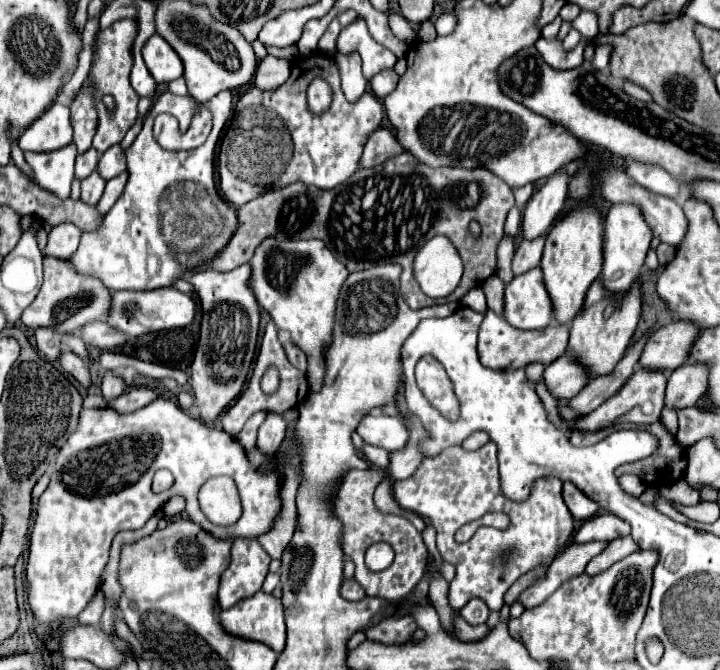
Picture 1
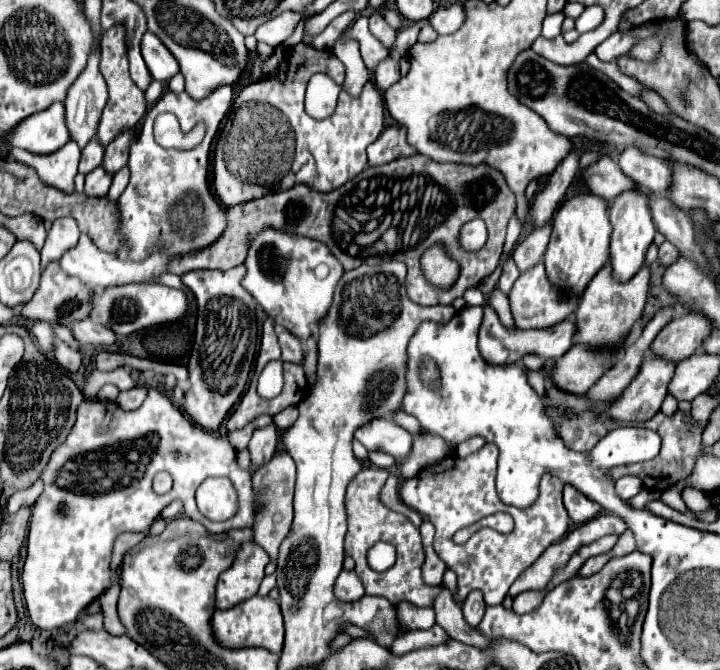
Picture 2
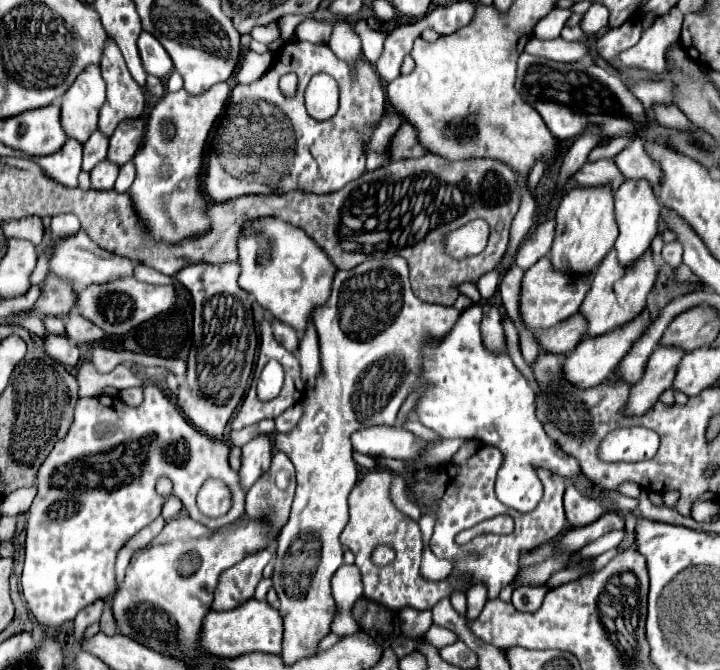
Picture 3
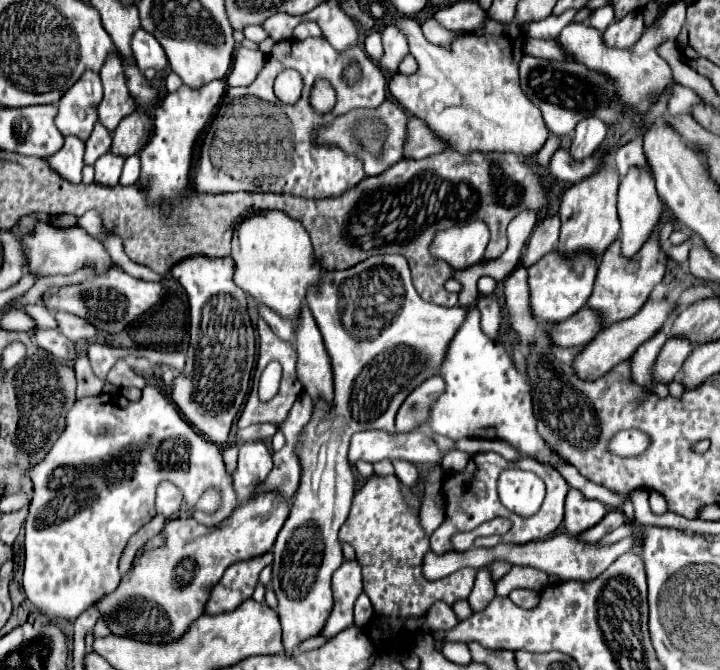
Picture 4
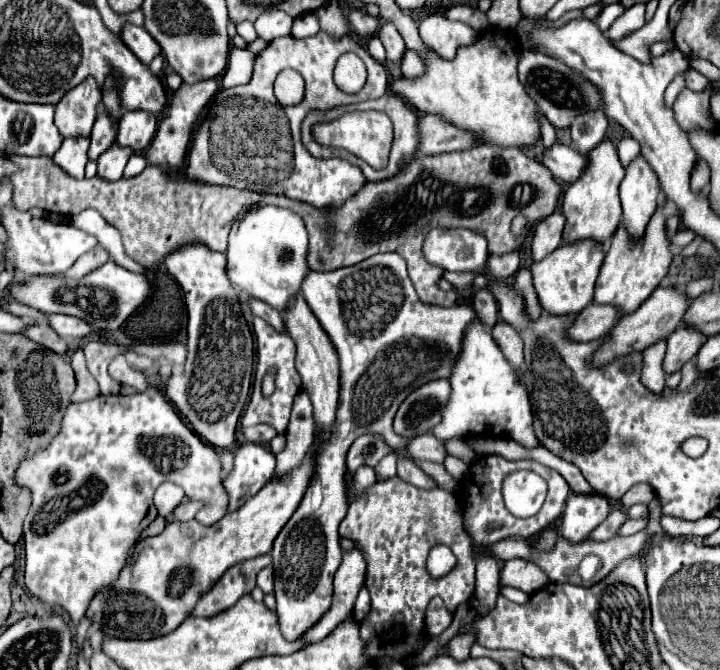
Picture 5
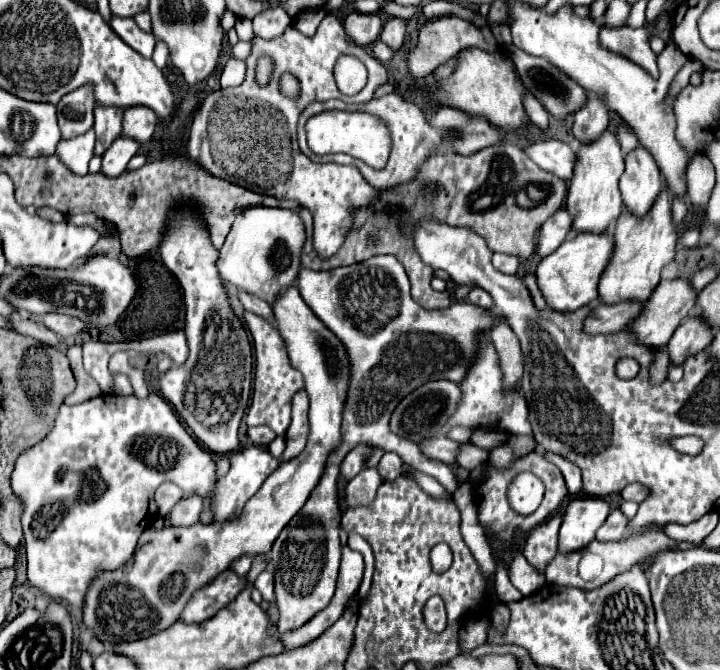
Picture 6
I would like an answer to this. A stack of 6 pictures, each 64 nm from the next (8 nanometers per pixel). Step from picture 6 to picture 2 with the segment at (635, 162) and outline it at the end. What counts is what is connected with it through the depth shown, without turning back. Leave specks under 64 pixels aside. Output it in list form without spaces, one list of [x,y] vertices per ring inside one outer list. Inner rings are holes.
[[[624,192],[622,196],[618,196],[610,208],[608,208],[608,216],[610,216],[610,224],[612,224],[612,240],[610,240],[610,268],[612,268],[612,276],[618,282],[628,282],[642,266],[644,266],[644,256],[648,246],[654,240],[656,228],[652,224],[650,218],[650,208],[648,208],[648,198],[640,192]]]

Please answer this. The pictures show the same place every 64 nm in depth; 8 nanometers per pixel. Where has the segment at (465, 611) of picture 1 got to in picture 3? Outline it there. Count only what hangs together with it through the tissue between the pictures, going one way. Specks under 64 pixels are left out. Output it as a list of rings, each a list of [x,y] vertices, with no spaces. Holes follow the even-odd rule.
[[[474,584],[468,592],[466,592],[466,618],[468,620],[476,620],[476,616],[480,616],[484,604],[486,604],[486,586],[484,584]]]

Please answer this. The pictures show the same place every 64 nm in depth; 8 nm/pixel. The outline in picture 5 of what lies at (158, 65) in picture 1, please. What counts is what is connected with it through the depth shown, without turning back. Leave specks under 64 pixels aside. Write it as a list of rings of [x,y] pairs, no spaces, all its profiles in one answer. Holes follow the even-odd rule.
[[[126,24],[122,30],[122,40],[124,44],[136,54],[136,58],[140,62],[144,62],[146,66],[162,52],[160,46],[156,44],[156,40],[144,30],[144,28],[136,28],[132,24]]]

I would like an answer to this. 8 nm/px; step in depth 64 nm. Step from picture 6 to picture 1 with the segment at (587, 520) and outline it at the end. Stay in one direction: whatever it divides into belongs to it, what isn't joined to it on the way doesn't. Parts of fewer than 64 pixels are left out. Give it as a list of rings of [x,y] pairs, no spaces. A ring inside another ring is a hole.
[[[564,482],[564,502],[576,520],[588,520],[598,512],[598,504],[594,500],[588,500],[584,492],[568,482]]]

